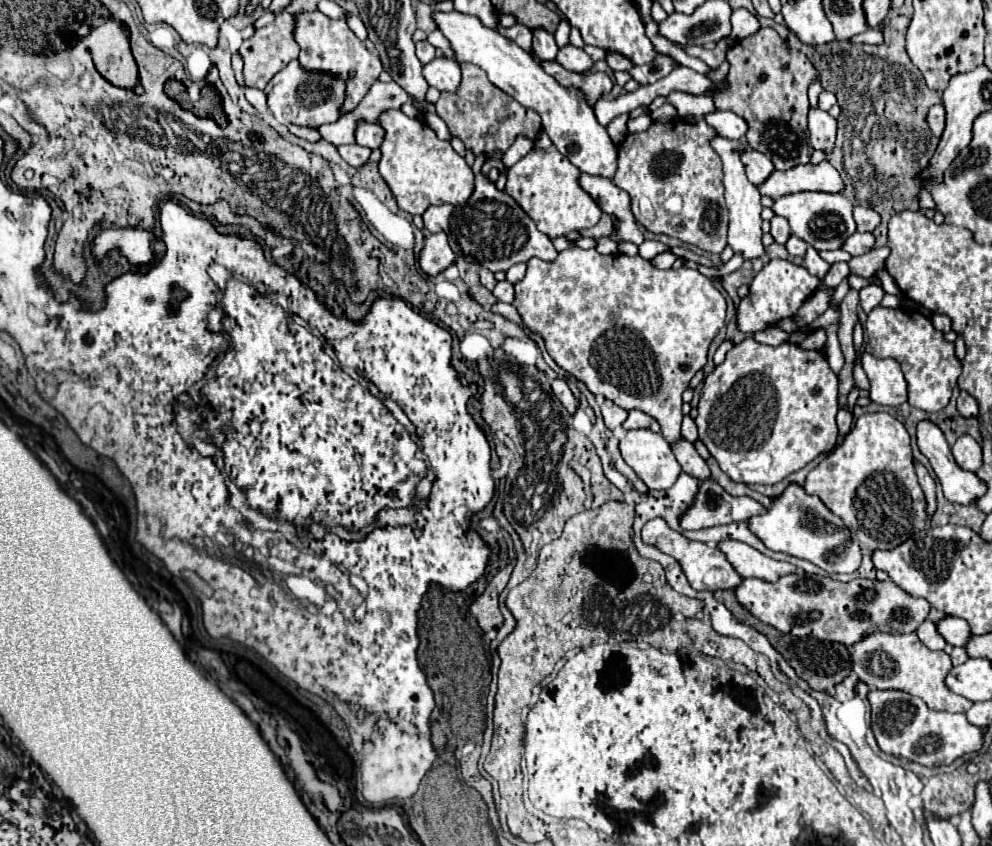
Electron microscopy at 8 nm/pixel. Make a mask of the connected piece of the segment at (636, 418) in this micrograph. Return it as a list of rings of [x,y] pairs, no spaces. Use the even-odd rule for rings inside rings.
[[[637,409],[629,411],[629,417],[623,423],[623,427],[625,429],[651,429],[655,433],[659,431],[659,423],[653,417],[649,417],[649,415],[645,415],[643,411],[637,411]]]

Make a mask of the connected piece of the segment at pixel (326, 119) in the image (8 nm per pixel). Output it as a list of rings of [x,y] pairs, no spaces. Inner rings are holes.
[[[299,59],[289,61],[265,87],[269,111],[283,125],[303,125],[311,129],[319,129],[319,125],[335,123],[341,113],[339,105],[343,105],[343,81],[339,77],[327,77],[327,73],[307,73],[299,65]]]

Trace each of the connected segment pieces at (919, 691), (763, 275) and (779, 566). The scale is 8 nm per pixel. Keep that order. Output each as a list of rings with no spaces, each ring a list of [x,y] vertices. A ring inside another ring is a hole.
[[[873,633],[867,639],[853,645],[853,673],[865,681],[871,689],[899,689],[921,697],[929,709],[935,711],[955,711],[967,713],[973,703],[965,697],[951,693],[945,685],[945,677],[951,671],[951,659],[945,651],[931,651],[927,649],[917,633],[909,635],[887,635],[887,633]]]
[[[773,259],[769,261],[753,279],[751,283],[751,293],[741,299],[741,305],[737,309],[737,319],[739,319],[739,329],[745,333],[757,333],[761,329],[767,329],[775,321],[783,317],[791,317],[807,297],[815,293],[819,287],[819,279],[813,277],[805,267],[793,265],[791,261],[785,259]]]
[[[721,541],[719,549],[727,555],[729,563],[735,567],[735,571],[741,577],[777,581],[783,575],[795,573],[795,567],[791,563],[775,561],[775,559],[759,553],[751,545],[741,543],[741,541]]]

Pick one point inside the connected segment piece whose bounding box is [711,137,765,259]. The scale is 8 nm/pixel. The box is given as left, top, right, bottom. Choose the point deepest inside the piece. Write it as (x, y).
(742, 198)

